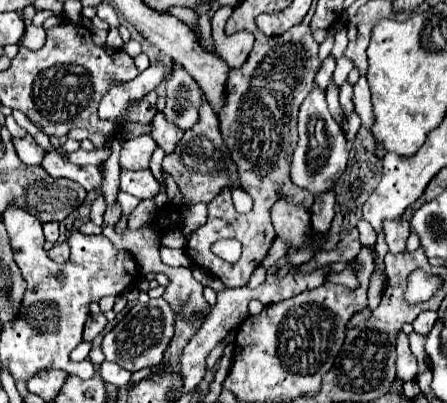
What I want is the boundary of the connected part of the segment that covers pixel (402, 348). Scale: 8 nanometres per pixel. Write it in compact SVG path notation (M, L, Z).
M404 331L396 337L396 373L404 381L412 381L416 377L416 357L408 347L408 335Z

